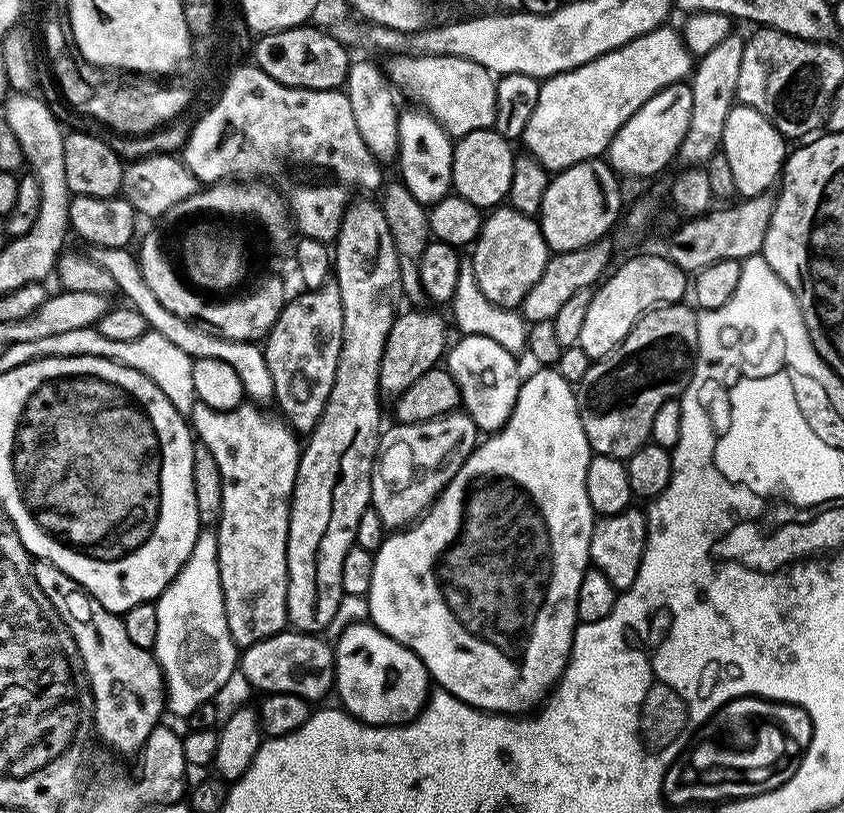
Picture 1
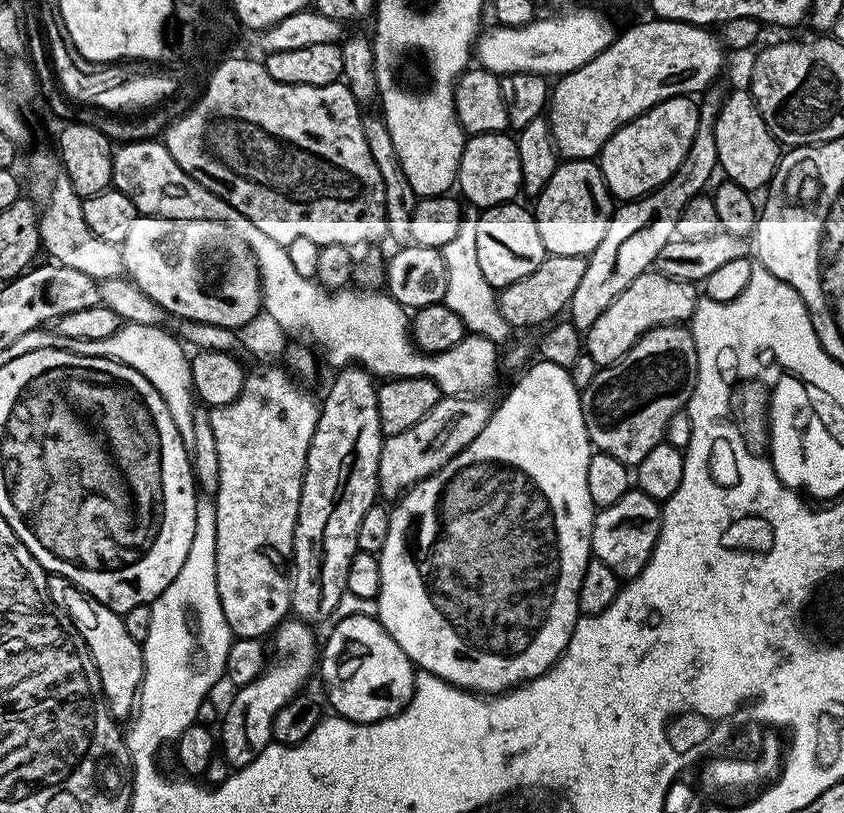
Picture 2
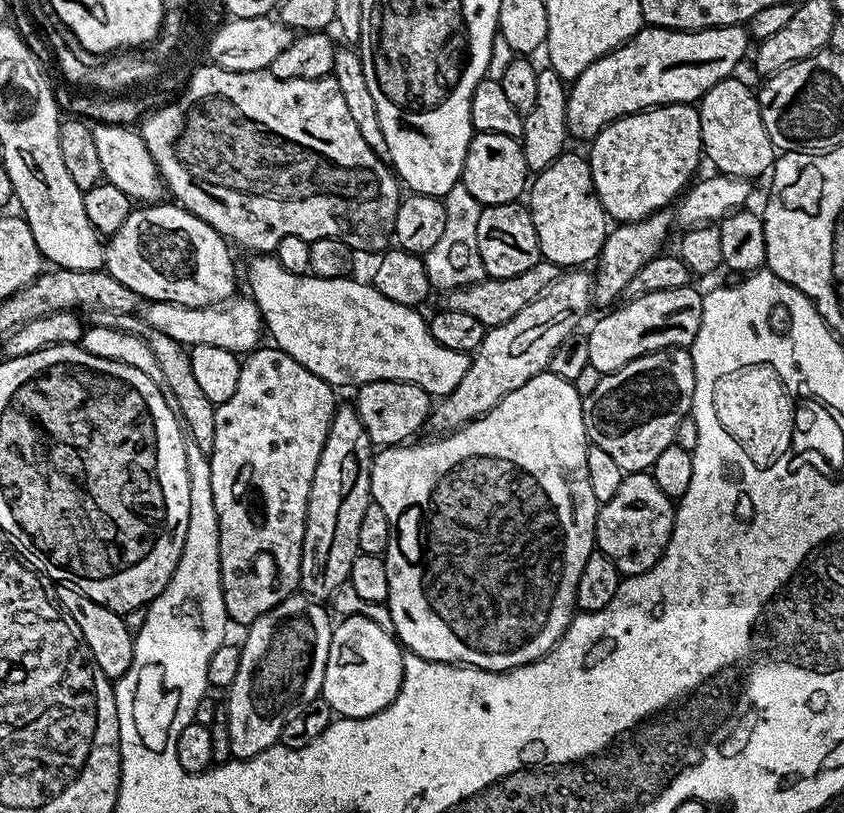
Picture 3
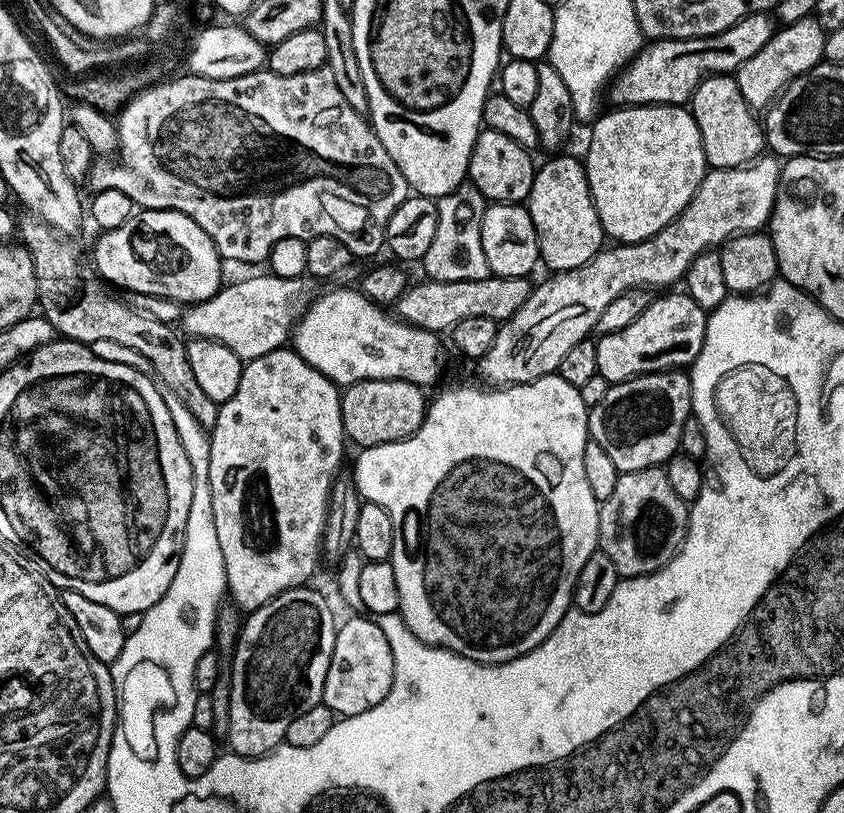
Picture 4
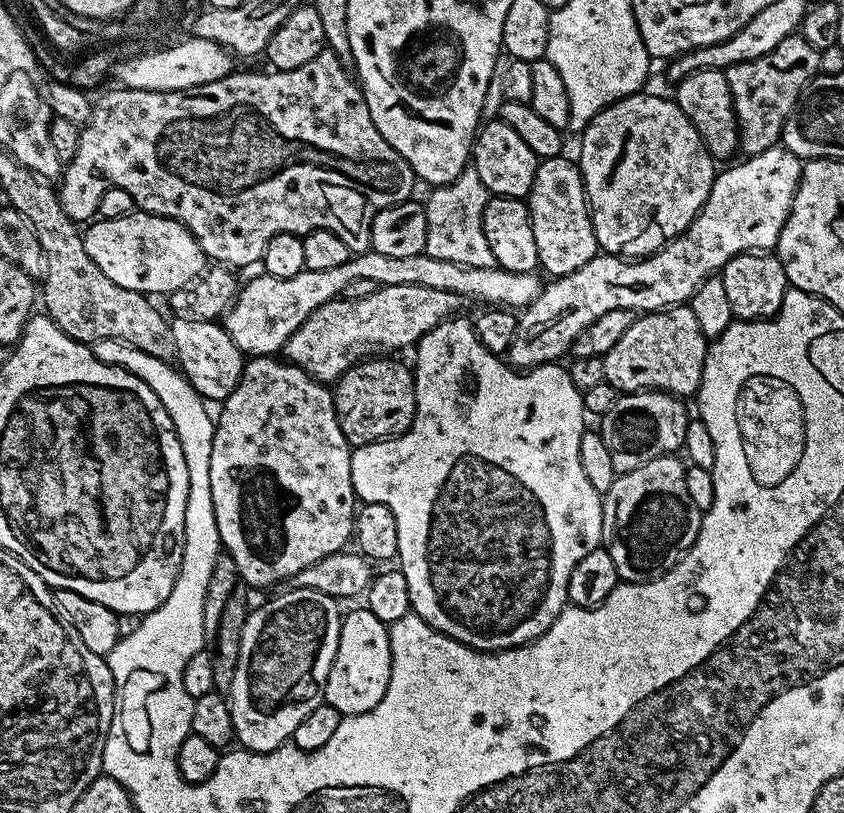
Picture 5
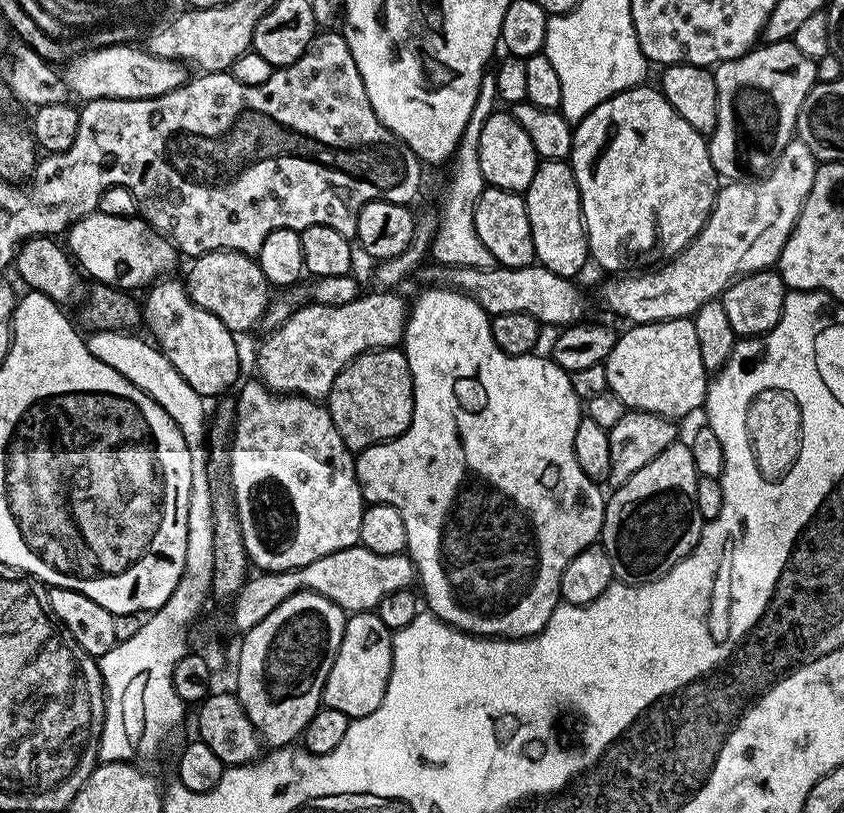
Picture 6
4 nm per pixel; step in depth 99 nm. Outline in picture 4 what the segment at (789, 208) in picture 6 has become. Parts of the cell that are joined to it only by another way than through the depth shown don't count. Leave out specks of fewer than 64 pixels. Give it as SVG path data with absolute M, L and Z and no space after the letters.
M761 154L757 160L744 165L743 168L711 169L705 172L700 189L696 191L691 202L684 207L682 214L670 221L665 228L658 230L658 234L637 244L617 243L615 246L605 247L590 262L574 270L549 275L549 280L544 280L541 284L537 283L521 308L500 324L498 334L494 338L494 346L490 346L490 350L486 350L486 354L478 362L481 376L479 379L488 386L507 386L529 384L543 376L553 375L559 369L565 354L576 343L589 339L590 333L596 327L598 317L602 315L602 310L606 310L606 306L610 306L610 302L614 302L618 294L628 292L632 288L664 290L669 286L679 285L684 279L690 262L694 262L698 254L719 249L720 245L731 236L743 232L761 231L772 219L776 191L780 189L781 167L781 161L775 155Z

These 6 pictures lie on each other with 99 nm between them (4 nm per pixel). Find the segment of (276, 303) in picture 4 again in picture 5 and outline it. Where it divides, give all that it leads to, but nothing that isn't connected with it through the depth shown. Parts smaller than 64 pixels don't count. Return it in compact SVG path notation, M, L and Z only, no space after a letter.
M369 250L353 255L352 259L342 262L342 266L334 266L334 270L305 270L294 278L259 275L237 291L232 309L222 317L222 326L230 334L234 346L248 358L279 353L314 310L337 299L357 278L366 278L378 286L426 286L433 290L450 290L450 294L458 294L469 301L481 300L484 306L509 310L527 308L536 301L542 287L536 272L511 272L499 266L470 268L445 262L442 258L430 258L425 251L414 254L414 258L386 258L386 254Z

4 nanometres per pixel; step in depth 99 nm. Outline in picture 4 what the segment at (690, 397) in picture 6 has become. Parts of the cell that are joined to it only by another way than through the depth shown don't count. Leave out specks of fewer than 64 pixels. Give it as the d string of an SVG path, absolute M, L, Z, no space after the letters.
M665 291L652 299L650 306L646 306L646 310L626 326L626 330L618 330L596 340L598 375L606 378L609 384L617 384L647 372L687 369L702 350L707 325L708 312L698 306L687 291Z

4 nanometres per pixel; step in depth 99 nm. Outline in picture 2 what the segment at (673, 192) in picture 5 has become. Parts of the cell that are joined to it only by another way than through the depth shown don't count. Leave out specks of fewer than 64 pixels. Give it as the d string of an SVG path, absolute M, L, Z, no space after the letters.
M675 96L654 105L648 112L643 112L628 124L623 124L604 143L600 151L598 163L608 191L617 201L627 202L661 188L664 183L682 166L682 158L686 158L686 150L690 150L690 142L694 142L694 134L698 130L700 109L692 96Z

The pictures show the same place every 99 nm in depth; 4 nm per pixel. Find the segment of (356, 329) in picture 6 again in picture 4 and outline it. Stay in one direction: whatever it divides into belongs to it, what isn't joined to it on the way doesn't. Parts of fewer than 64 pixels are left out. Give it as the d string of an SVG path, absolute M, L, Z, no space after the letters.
M491 274L481 280L466 282L424 278L421 284L413 283L404 289L404 293L396 299L394 312L404 322L437 334L447 333L458 322L462 322L462 318L494 318L503 322L515 314L532 293L534 284L530 281L528 276L510 278Z

